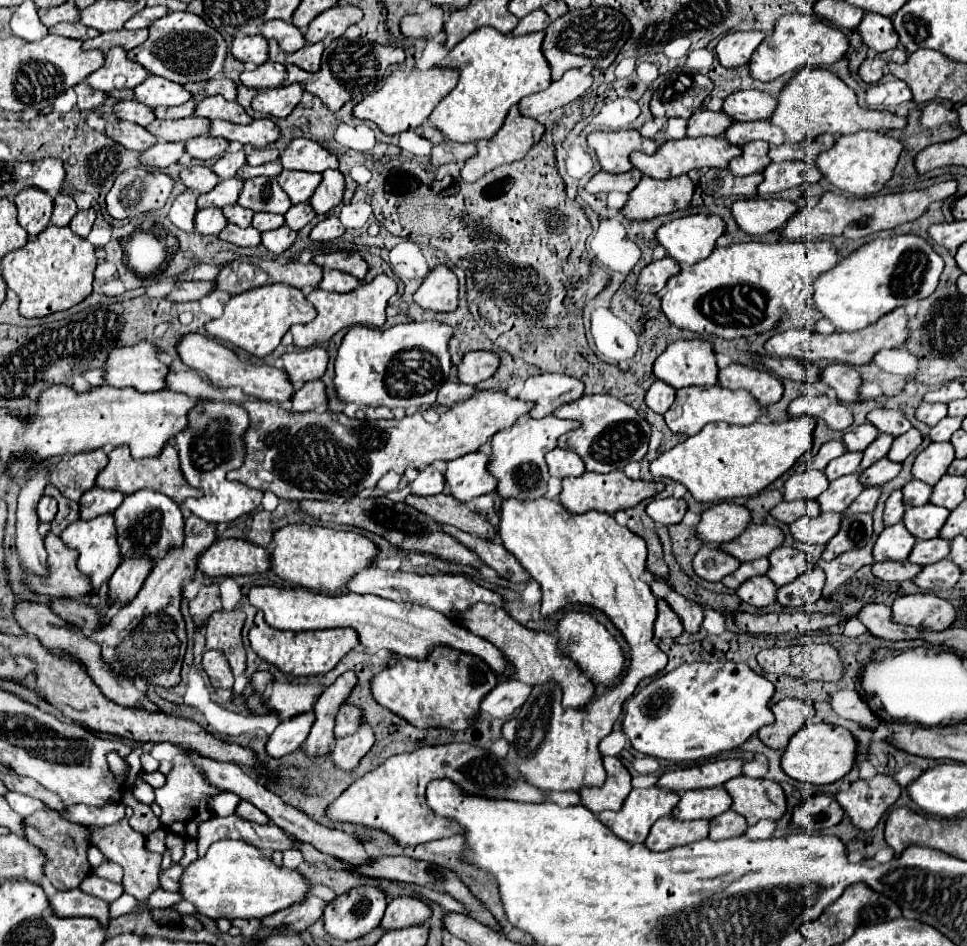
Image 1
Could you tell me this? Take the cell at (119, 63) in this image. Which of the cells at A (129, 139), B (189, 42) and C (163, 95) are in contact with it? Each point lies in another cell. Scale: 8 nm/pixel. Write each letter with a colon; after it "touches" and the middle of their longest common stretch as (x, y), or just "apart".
A: apart
B: touches (138, 62)
C: touches (142, 82)

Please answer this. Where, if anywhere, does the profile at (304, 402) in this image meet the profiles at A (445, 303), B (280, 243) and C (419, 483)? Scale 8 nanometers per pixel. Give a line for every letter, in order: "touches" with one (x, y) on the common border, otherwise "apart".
A: apart
B: apart
C: apart

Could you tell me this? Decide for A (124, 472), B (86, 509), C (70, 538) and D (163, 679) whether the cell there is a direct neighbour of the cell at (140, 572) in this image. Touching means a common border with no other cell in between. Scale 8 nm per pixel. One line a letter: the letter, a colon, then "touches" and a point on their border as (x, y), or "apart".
A: apart
B: apart
C: touches (114, 570)
D: touches (141, 585)

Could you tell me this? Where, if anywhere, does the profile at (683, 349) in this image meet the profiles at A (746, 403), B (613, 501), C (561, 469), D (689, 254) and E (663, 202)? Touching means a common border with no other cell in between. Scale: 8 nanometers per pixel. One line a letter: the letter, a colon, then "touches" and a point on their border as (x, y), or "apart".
A: touches (696, 386)
B: apart
C: apart
D: apart
E: apart

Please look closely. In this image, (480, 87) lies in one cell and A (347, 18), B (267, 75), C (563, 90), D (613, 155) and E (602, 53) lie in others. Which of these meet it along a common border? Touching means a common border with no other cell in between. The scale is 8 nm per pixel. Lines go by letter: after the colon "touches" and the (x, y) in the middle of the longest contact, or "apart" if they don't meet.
A: apart
B: apart
C: touches (535, 92)
D: apart
E: touches (545, 56)

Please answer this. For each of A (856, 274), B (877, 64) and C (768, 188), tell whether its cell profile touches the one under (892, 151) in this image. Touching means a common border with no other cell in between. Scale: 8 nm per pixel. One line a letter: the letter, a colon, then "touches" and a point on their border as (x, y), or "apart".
A: apart
B: apart
C: touches (818, 169)

